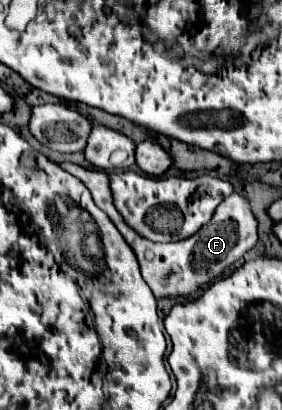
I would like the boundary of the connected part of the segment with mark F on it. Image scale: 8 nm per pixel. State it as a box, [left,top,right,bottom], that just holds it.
[58,163,258,299]

